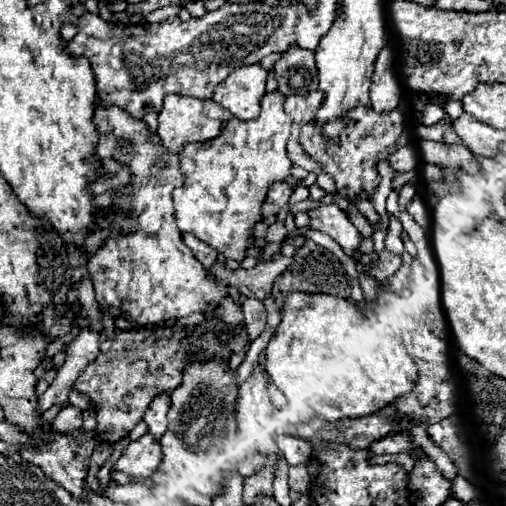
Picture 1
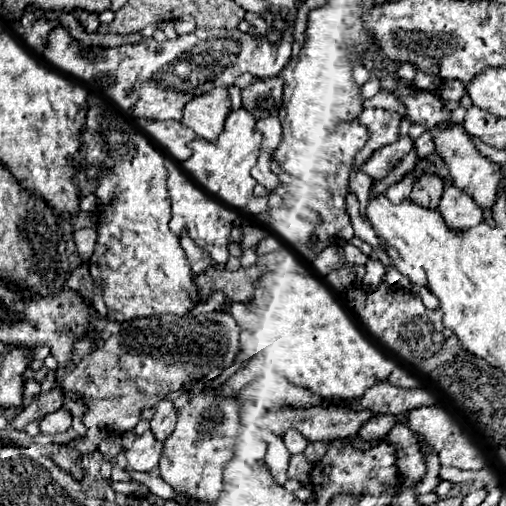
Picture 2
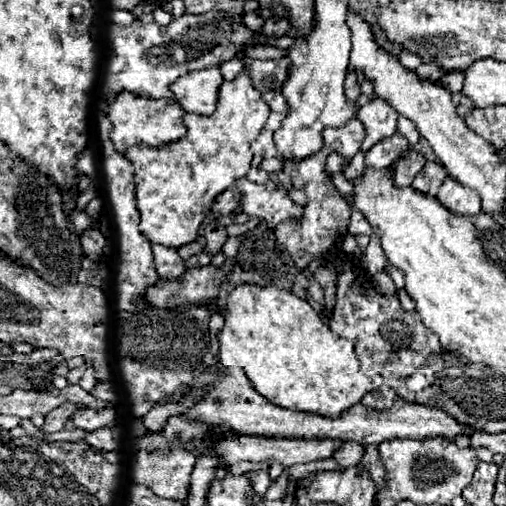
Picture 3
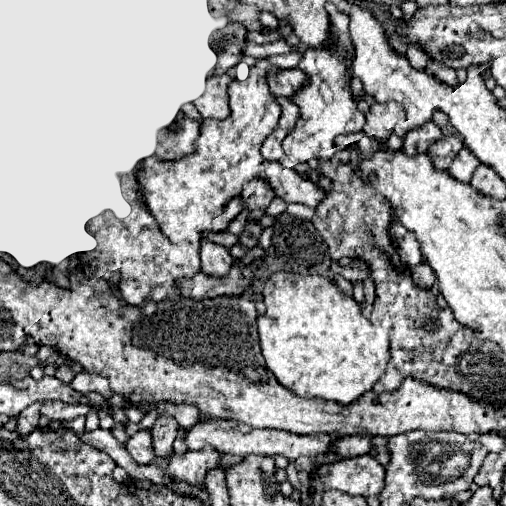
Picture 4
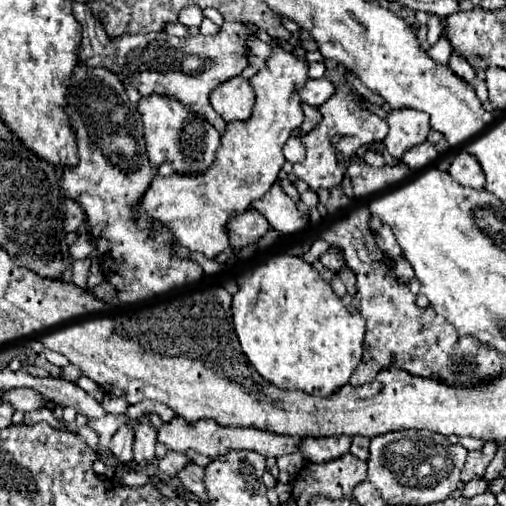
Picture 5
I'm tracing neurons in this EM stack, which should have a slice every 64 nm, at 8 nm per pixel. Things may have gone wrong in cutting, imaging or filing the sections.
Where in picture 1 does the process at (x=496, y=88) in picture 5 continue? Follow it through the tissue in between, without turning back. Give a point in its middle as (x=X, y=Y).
(x=503, y=106)

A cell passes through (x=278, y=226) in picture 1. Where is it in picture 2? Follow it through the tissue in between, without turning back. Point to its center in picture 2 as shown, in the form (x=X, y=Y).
(x=251, y=237)

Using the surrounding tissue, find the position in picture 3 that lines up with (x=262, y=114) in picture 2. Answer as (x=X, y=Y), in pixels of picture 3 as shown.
(x=262, y=90)

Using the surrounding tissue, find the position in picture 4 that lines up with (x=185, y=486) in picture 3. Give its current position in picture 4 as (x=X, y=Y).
(x=213, y=478)

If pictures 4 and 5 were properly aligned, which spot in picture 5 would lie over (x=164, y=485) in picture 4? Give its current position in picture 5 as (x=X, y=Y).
(x=147, y=486)

